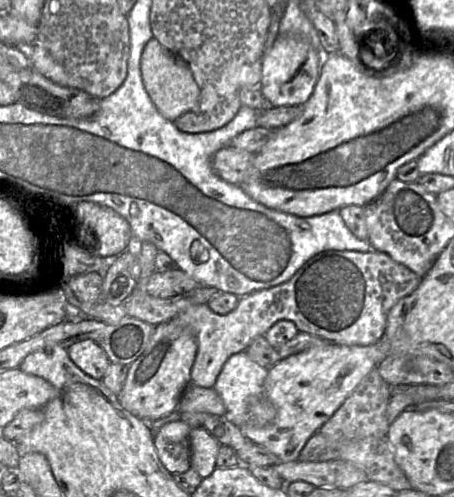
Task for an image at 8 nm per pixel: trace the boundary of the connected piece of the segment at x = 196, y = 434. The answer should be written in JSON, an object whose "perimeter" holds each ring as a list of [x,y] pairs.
{"perimeter":[[[191,429],[191,468],[202,478],[209,476],[216,468],[219,446],[218,441],[206,429]]]}

